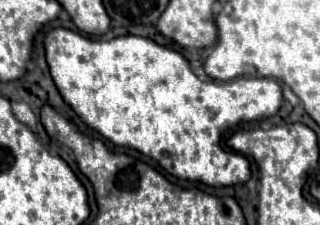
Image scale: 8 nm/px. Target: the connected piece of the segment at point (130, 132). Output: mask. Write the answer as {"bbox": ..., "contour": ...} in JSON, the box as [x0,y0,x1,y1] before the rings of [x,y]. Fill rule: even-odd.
{"bbox":[44,27,282,187],"contour":[[[58,27],[46,35],[44,49],[58,93],[90,129],[96,129],[102,137],[118,147],[130,147],[144,153],[178,179],[198,181],[208,187],[228,187],[250,179],[248,159],[222,147],[228,125],[272,117],[282,105],[282,89],[274,79],[238,77],[232,81],[204,83],[190,71],[184,55],[138,35],[94,41],[76,31]]]}

